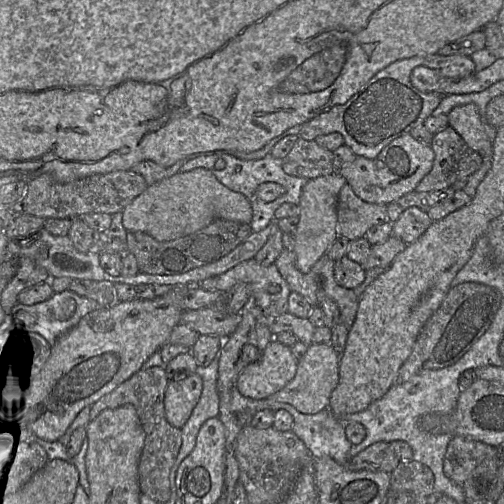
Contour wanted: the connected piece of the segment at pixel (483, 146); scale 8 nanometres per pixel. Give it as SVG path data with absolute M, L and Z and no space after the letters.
M467 106L447 115L449 127L463 139L467 146L482 157L491 161L492 140L485 132L485 120L477 106Z

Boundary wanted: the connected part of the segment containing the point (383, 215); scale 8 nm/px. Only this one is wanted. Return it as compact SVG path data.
M346 184L339 193L338 238L354 243L365 237L375 225L389 222L389 209L390 204L374 204L362 200Z

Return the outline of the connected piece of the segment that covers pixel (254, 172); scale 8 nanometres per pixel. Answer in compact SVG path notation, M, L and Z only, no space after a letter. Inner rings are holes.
M282 150L282 152L279 152L276 155L265 155L263 159L246 160L243 164L231 164L230 169L220 167L220 163L205 167L202 166L200 168L215 168L220 172L224 172L225 176L222 176L222 184L244 196L256 196L258 189L265 183L276 183L282 186L286 192L284 192L273 202L261 203L260 200L257 200L258 216L263 216L263 218L266 219L267 234L269 229L271 229L274 225L276 210L283 204L291 204L296 200L300 200L304 187L308 182L308 180L304 178L290 176L285 173L283 165L288 157L288 154L289 153L286 152L286 150Z

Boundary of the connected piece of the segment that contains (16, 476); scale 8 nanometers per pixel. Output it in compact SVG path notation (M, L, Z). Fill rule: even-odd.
M32 442L20 446L5 465L5 479L9 493L29 481L48 460L41 443Z

